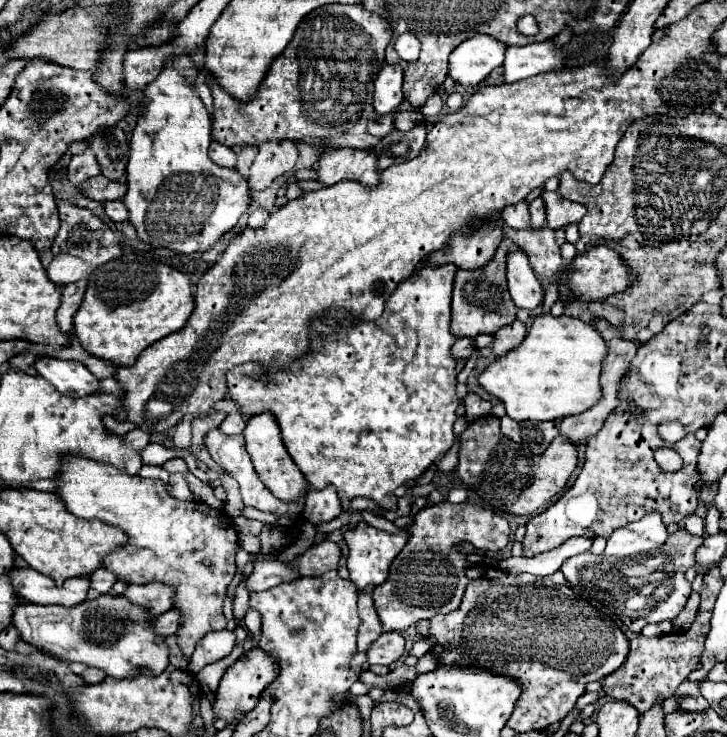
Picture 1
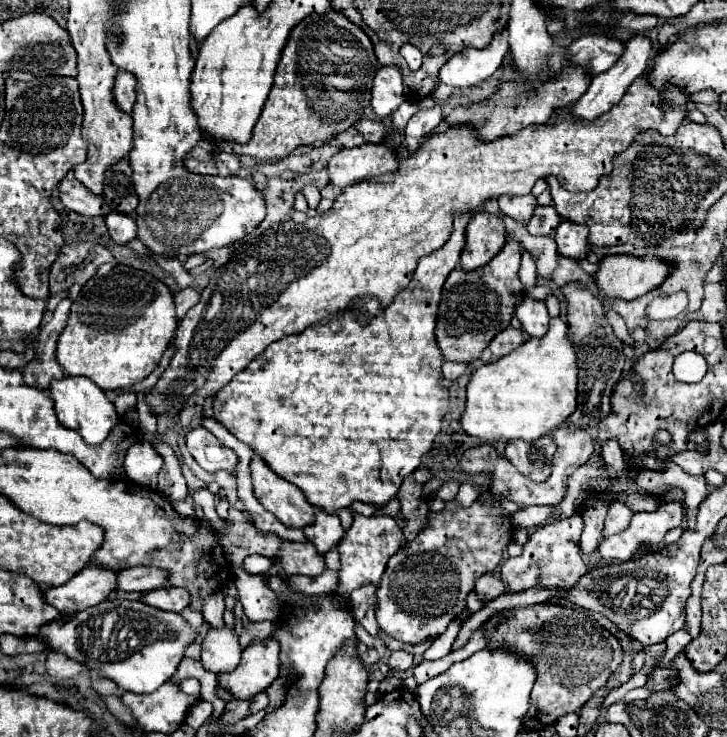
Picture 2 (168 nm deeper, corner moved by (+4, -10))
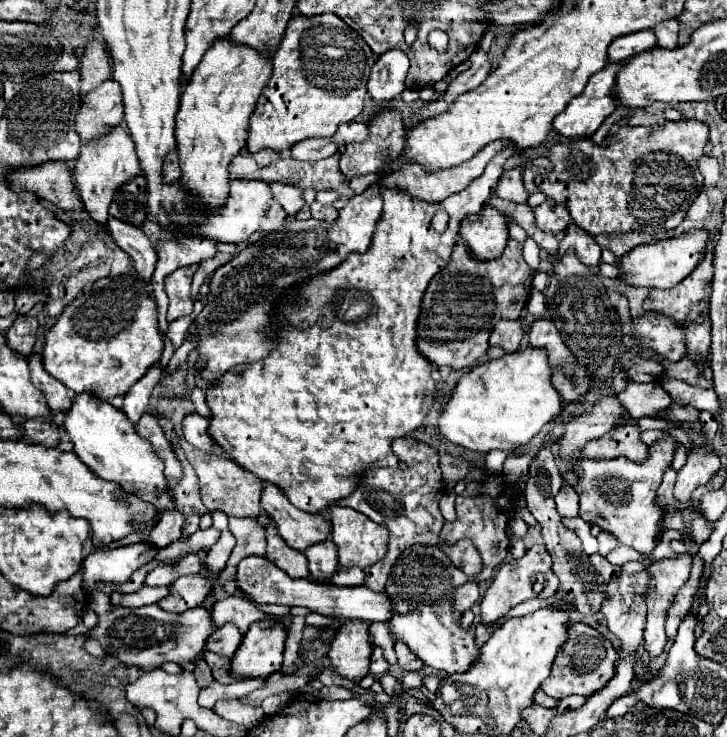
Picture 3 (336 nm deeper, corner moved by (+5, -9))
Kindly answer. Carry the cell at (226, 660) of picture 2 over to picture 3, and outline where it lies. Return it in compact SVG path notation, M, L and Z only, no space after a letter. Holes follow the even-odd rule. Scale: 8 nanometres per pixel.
M224 624L220 628L214 628L214 632L208 636L206 650L214 652L218 656L232 658L234 652L238 650L240 642L242 642L242 634L238 632L238 628L234 624Z

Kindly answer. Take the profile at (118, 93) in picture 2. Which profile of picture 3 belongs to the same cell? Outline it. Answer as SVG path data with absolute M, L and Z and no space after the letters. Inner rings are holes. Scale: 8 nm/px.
M106 80L96 90L86 94L84 104L76 116L76 130L82 142L100 136L104 130L102 126L116 126L124 120L124 106L122 106L122 88L116 80Z

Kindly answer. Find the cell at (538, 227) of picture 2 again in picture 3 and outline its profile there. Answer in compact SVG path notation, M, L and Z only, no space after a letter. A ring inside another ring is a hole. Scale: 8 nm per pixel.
M546 198L546 202L540 204L538 208L534 208L534 216L536 216L536 226L542 232L552 232L552 234L564 232L564 226L572 222L566 206L552 202L550 198Z

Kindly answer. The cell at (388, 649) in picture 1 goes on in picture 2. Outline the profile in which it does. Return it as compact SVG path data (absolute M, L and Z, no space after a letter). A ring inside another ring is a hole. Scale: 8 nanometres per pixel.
M395 651L389 657L389 667L395 671L407 671L413 667L413 655L407 651Z

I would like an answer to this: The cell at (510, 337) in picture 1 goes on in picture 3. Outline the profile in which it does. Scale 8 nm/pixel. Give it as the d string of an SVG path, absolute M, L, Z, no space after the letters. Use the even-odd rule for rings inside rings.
M500 320L492 334L490 334L490 346L500 346L504 352L514 352L520 348L520 342L524 338L524 330L518 320Z

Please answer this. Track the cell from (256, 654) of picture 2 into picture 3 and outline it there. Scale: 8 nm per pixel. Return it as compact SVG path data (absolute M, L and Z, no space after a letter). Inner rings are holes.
M260 620L250 626L240 648L232 656L230 674L238 680L266 678L280 670L286 630L276 620Z

